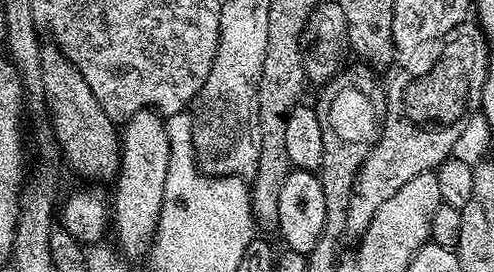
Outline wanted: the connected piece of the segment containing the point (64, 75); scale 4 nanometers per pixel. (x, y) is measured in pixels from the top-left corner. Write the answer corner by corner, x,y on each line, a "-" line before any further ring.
42,43
42,93
46,101
48,122
54,128
54,139
58,143
61,158
78,175
86,179
113,180
120,162
120,131
115,120
100,109
100,101
88,89
88,81
64,57
58,44

